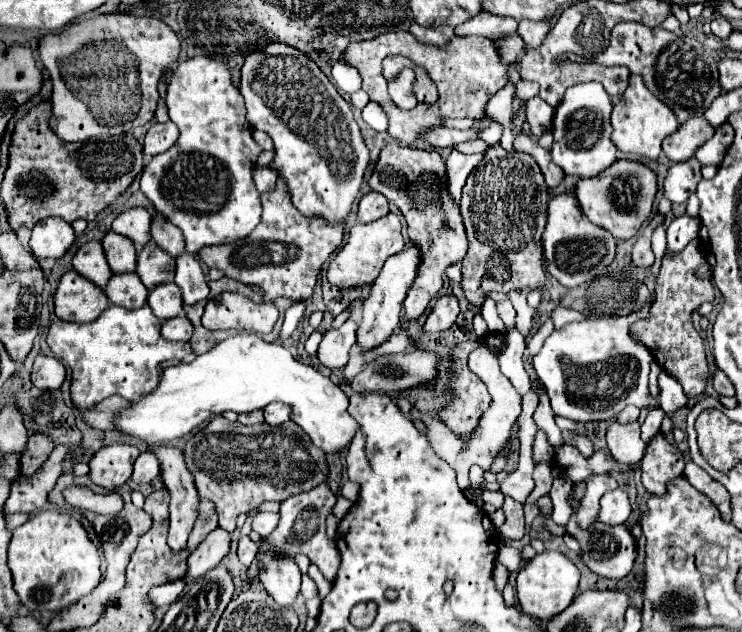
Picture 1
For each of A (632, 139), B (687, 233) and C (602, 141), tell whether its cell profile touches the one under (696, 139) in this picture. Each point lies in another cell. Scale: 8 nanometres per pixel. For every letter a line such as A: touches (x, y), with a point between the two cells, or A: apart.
A: touches (666, 136)
B: apart
C: apart

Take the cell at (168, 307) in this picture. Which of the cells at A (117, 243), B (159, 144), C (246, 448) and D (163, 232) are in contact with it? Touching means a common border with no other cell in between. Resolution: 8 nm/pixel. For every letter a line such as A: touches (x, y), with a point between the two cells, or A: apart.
A: apart
B: apart
C: apart
D: apart

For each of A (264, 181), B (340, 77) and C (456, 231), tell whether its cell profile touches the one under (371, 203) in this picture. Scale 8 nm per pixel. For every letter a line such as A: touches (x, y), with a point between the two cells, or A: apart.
A: apart
B: apart
C: touches (383, 194)

